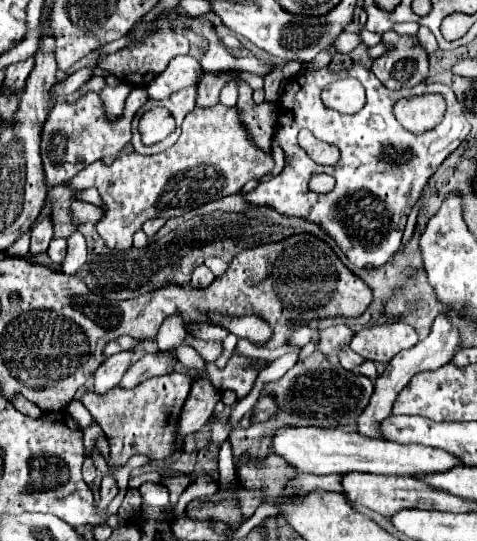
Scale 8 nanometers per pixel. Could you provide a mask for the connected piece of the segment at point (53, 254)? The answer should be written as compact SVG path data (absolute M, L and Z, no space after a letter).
M54 238L50 242L50 248L46 252L50 256L50 260L54 260L54 264L60 264L66 256L66 240L64 238Z

